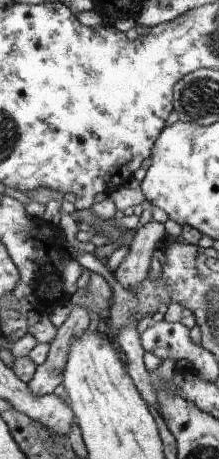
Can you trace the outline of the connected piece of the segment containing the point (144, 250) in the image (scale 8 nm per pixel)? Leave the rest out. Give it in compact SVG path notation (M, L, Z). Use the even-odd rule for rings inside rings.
M153 219L143 226L139 225L136 231L129 254L114 272L115 280L123 288L135 288L148 277L153 251L166 233L164 224Z

